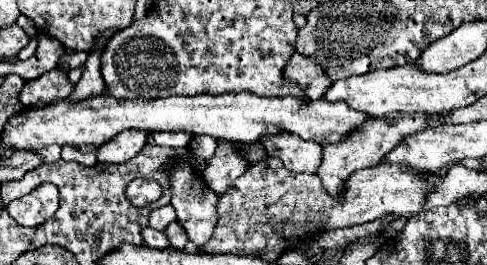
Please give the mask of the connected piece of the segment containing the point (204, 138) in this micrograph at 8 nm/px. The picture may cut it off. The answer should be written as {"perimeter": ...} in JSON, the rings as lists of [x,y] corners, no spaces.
{"perimeter":[[[195,135],[189,147],[195,155],[201,157],[208,164],[209,159],[215,153],[217,141],[209,135]]]}

